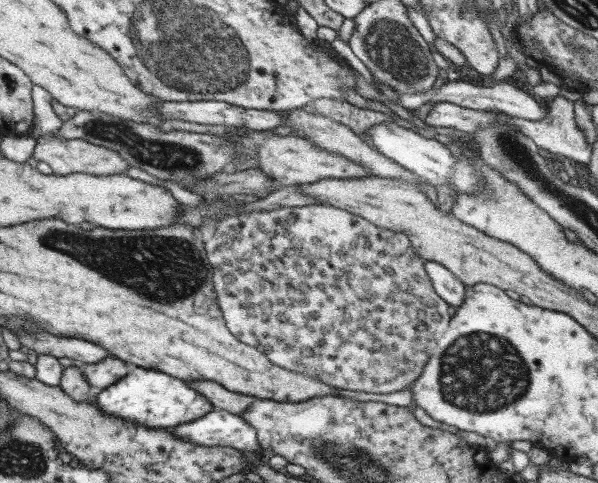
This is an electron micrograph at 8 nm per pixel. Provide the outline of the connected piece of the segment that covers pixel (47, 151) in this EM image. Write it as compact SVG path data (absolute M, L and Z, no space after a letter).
M55 133L35 139L32 156L37 161L47 163L53 174L61 176L78 173L96 176L121 174L130 166L125 159L113 150L87 143L82 139L57 139Z

